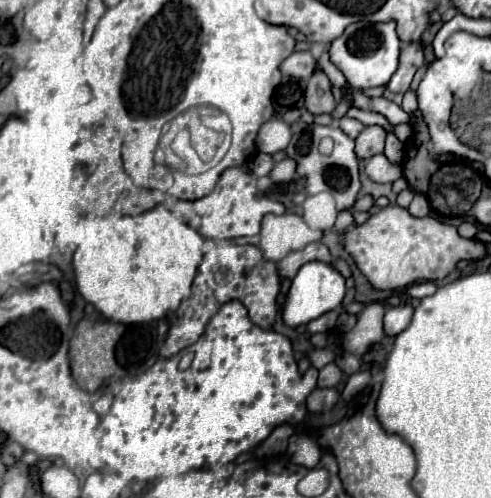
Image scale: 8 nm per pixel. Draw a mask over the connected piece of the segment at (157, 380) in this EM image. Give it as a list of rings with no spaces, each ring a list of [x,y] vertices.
[[[229,301],[225,303],[217,315],[209,321],[205,333],[199,337],[199,341],[191,347],[191,351],[195,353],[195,359],[191,363],[191,367],[187,371],[179,371],[177,369],[177,363],[179,363],[179,355],[171,357],[171,359],[159,359],[153,367],[149,367],[141,377],[137,379],[131,379],[127,383],[125,389],[121,389],[117,395],[115,395],[115,403],[111,405],[109,413],[101,419],[101,425],[99,425],[99,431],[101,431],[101,457],[103,457],[103,463],[109,467],[109,469],[115,469],[123,479],[127,481],[151,481],[151,479],[157,479],[157,477],[167,477],[167,475],[181,475],[181,473],[187,473],[191,469],[207,469],[207,467],[213,467],[213,465],[227,465],[231,461],[235,461],[241,453],[257,447],[271,431],[273,427],[281,425],[281,423],[289,423],[289,425],[297,425],[303,421],[307,409],[305,409],[305,399],[307,395],[316,388],[318,379],[318,370],[314,367],[310,368],[310,371],[305,374],[299,373],[297,369],[297,361],[295,361],[295,355],[293,355],[293,347],[291,347],[291,341],[285,337],[285,335],[279,335],[275,331],[263,331],[261,327],[257,327],[255,323],[251,323],[249,315],[247,315],[247,309],[239,303],[239,301]]]

